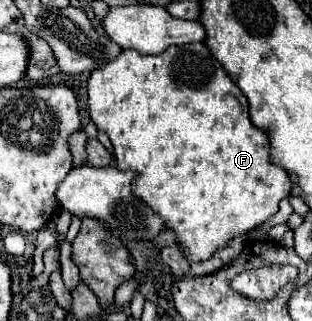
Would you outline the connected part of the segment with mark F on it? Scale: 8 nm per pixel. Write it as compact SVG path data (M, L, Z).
M199 42L199 44L185 44L185 46L169 46L165 52L157 54L157 56L143 56L133 50L123 50L113 62L105 64L103 68L93 70L87 84L89 84L89 116L91 116L93 124L109 136L113 150L115 150L117 168L131 168L137 172L137 176L133 180L133 196L137 200L141 200L143 204L149 204L149 208L153 208L153 212L157 212L161 216L161 220L165 222L165 230L175 232L175 238L177 238L175 244L181 248L181 252L187 260L203 262L203 260L211 258L217 250L225 248L233 240L233 236L247 234L249 230L267 222L279 210L279 200L289 196L289 190L291 190L289 174L269 162L267 134L253 126L253 122L249 120L249 112L243 108L239 98L233 96L233 94L237 94L233 80L229 78L229 74L221 66L221 62L217 62L217 58L213 58L213 54L209 52L209 48L205 44Z

